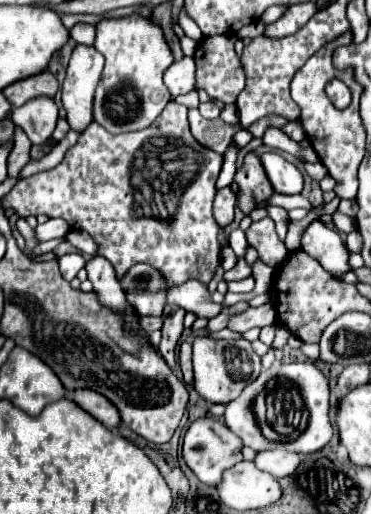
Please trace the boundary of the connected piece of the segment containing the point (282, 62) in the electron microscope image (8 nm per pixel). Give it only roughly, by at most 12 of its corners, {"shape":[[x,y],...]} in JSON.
{"shape":[[304,25],[244,47],[236,107],[248,129],[268,113],[298,119],[294,73],[350,25]]}

